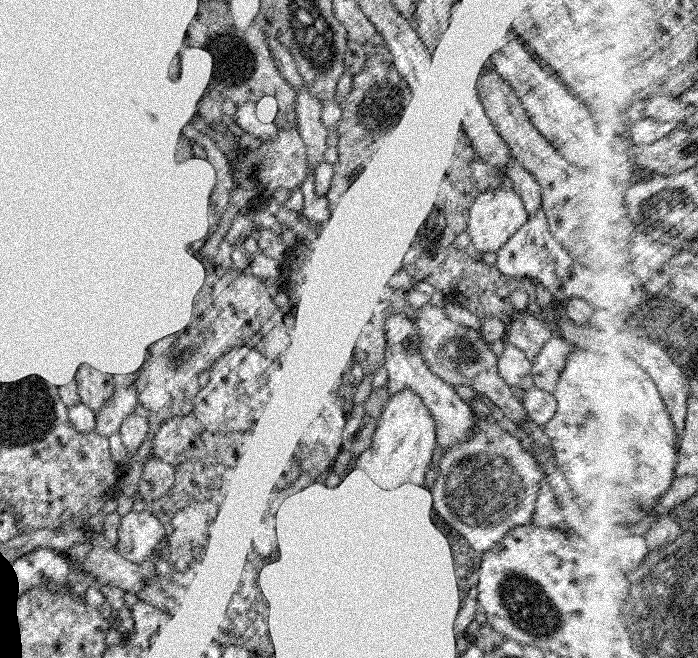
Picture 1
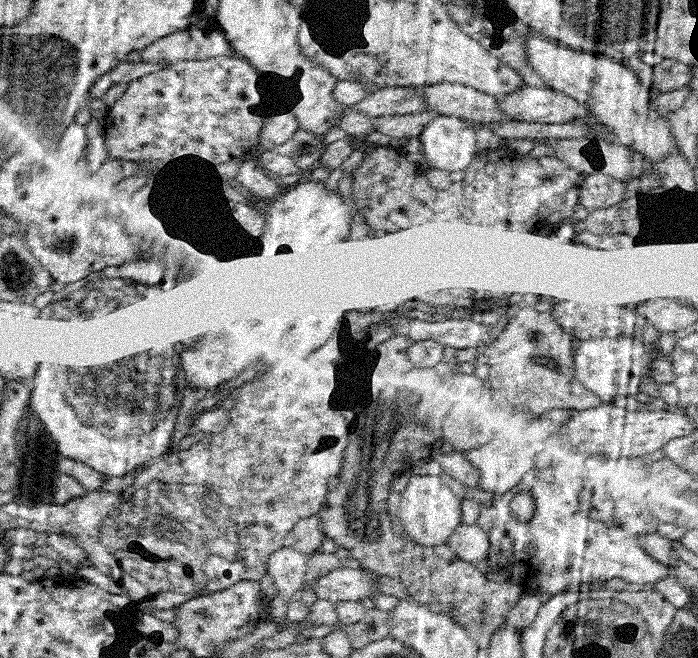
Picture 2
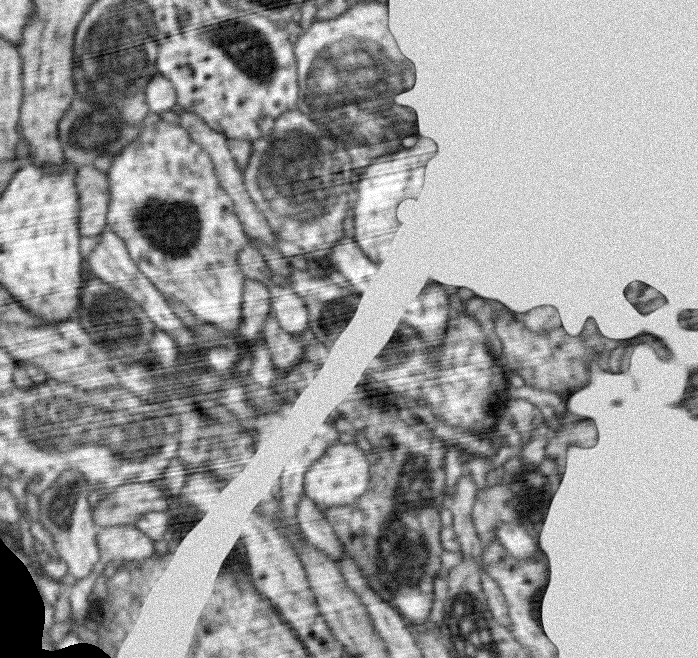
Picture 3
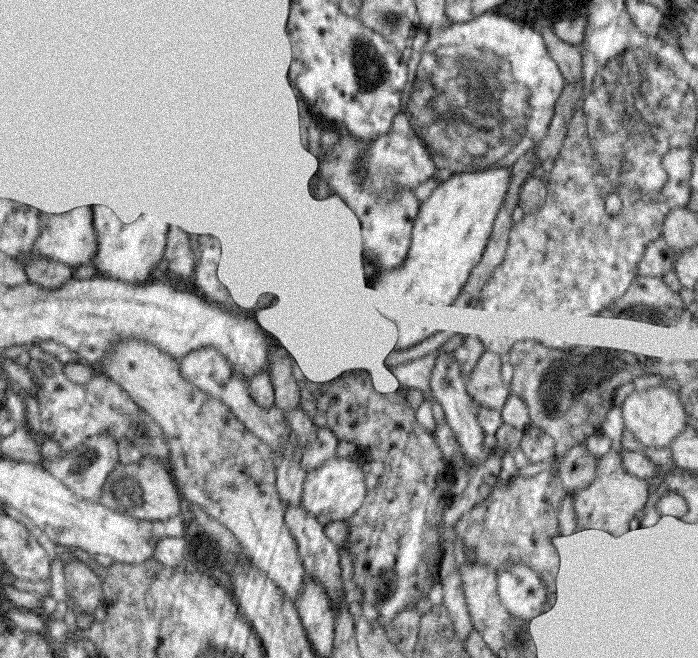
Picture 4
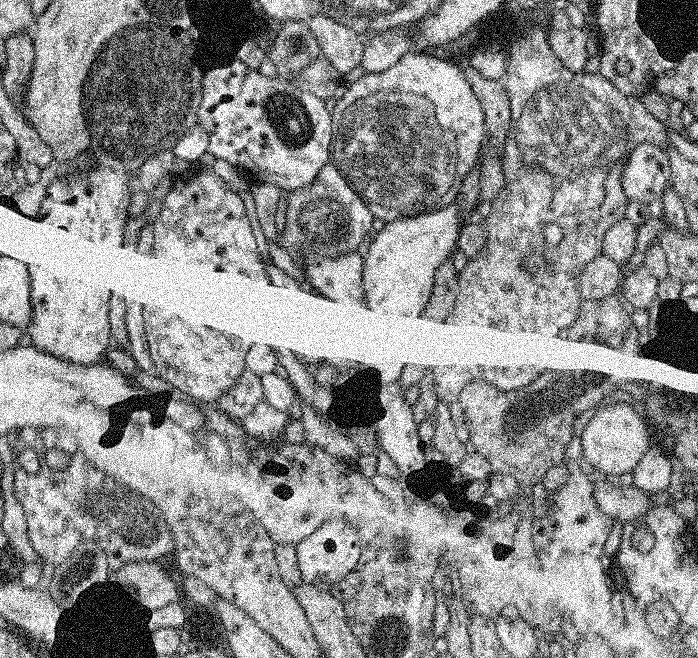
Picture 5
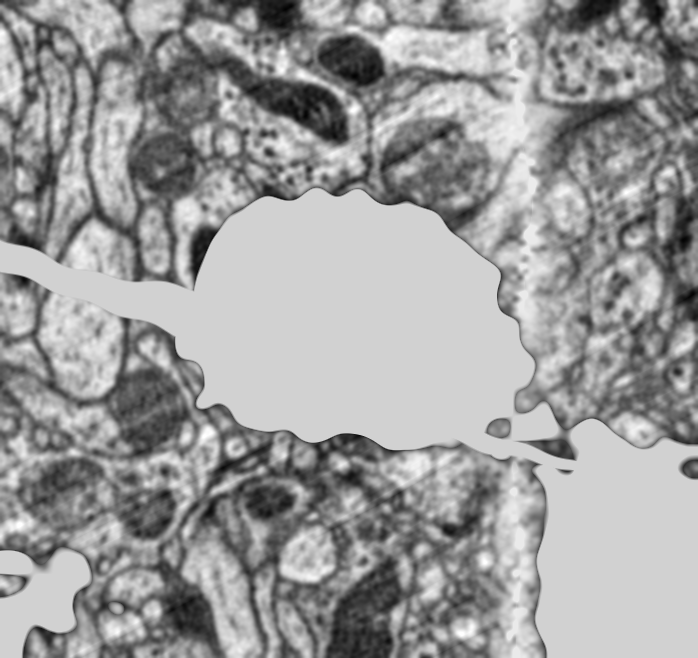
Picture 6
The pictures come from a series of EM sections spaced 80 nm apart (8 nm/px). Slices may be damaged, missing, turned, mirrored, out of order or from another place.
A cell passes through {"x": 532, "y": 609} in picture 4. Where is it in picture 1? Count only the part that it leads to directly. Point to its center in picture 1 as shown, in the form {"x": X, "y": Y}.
{"x": 251, "y": 118}

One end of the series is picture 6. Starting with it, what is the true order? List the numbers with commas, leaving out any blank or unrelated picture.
6, 3, 1, 5, 4, 2

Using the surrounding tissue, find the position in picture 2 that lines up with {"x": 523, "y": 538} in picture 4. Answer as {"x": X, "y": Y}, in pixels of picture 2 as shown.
{"x": 547, "y": 370}

